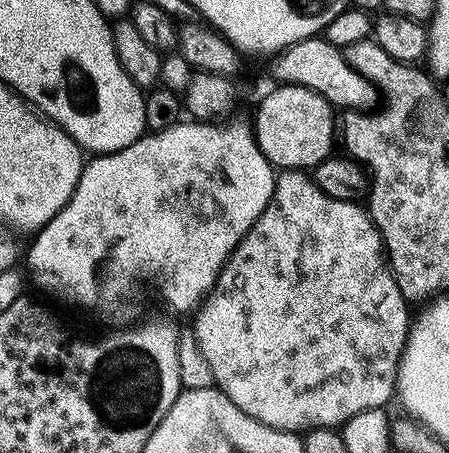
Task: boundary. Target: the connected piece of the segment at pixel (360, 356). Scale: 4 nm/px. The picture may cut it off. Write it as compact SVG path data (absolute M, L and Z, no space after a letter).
M282 170L277 173L274 181L274 193L268 202L268 206L264 210L264 214L260 214L260 218L248 230L248 234L245 238L234 247L234 253L226 259L226 265L220 270L220 274L214 283L214 288L207 293L205 299L198 305L196 311L193 313L192 319L194 319L194 325L192 325L192 331L196 342L200 346L200 354L204 354L205 361L208 362L208 366L212 369L215 385L221 392L228 394L228 398L232 402L236 402L236 406L240 406L240 410L244 410L244 414L256 418L264 426L272 426L273 428L280 429L282 432L302 434L312 428L334 428L335 426L341 426L364 410L372 410L373 408L385 409L387 407L386 403L388 403L389 400L393 401L395 399L396 389L398 387L398 363L402 361L402 351L406 345L406 333L410 331L412 323L412 312L409 312L406 308L409 308L408 302L400 294L400 286L396 282L396 278L390 272L390 266L386 262L386 254L382 247L382 239L376 230L376 226L372 222L369 211L364 210L363 205L358 202L349 204L344 200L328 198L328 194L324 194L324 190L320 190L320 188L316 186L313 175L307 174L305 171Z

